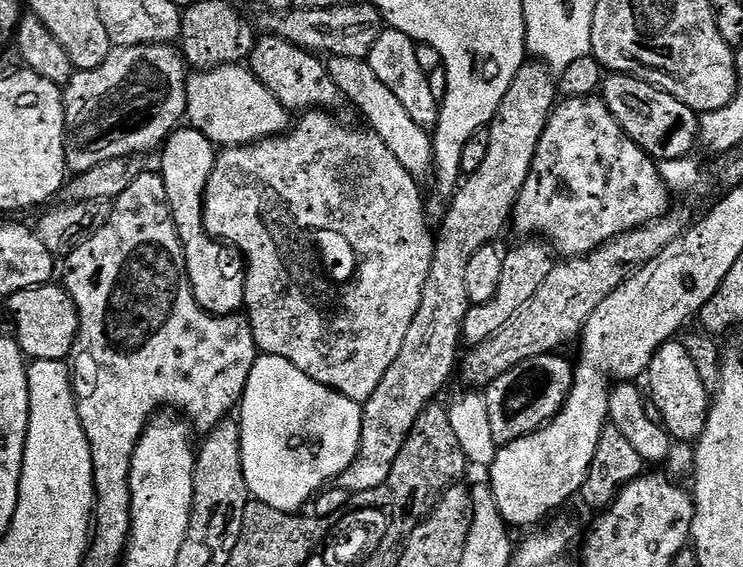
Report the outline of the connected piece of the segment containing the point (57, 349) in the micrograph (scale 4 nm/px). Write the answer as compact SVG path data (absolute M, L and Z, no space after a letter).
M49 282L37 288L27 288L7 297L8 312L16 323L14 339L29 361L67 361L80 333L80 315L74 302L59 283Z

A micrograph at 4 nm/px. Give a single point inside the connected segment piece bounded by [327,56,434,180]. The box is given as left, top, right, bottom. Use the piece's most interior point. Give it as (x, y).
(412, 145)

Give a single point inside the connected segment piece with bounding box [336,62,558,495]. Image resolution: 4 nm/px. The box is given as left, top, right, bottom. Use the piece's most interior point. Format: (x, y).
(482, 205)

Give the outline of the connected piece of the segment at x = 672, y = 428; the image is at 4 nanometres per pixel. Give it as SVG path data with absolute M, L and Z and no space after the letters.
M684 343L663 344L650 362L646 373L647 380L646 392L650 397L651 407L673 441L689 440L689 442L695 442L699 440L704 432L708 417L710 390L702 382L702 378L698 378L698 369L695 368Z

